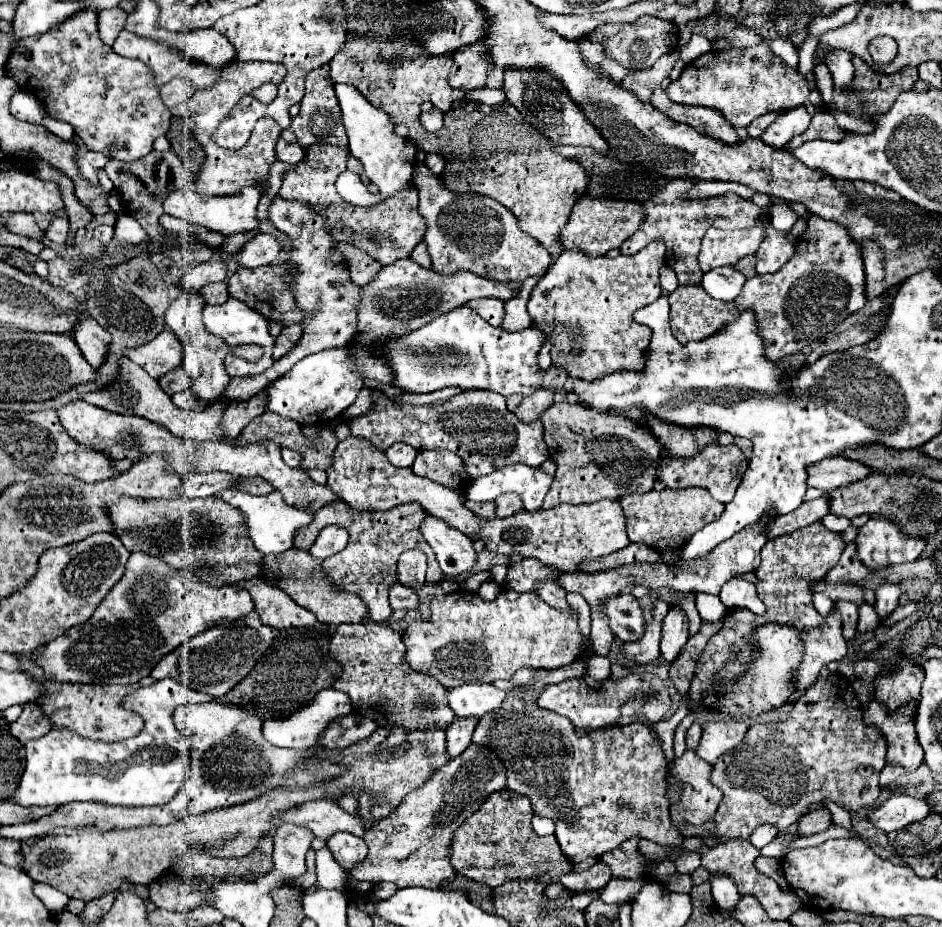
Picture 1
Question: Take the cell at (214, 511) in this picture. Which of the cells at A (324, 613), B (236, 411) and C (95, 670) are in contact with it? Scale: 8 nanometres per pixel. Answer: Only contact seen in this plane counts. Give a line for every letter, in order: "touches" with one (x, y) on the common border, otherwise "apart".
A: touches (262, 565)
B: apart
C: touches (180, 568)

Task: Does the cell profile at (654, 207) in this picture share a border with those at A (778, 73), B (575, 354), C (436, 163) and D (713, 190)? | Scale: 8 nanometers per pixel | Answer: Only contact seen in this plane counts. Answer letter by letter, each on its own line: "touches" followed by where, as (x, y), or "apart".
A: apart
B: touches (646, 246)
C: apart
D: touches (714, 197)

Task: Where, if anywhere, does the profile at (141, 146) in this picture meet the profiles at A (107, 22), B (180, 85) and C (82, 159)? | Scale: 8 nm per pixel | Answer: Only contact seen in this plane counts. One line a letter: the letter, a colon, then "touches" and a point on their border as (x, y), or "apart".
A: touches (102, 40)
B: touches (162, 100)
C: touches (95, 151)

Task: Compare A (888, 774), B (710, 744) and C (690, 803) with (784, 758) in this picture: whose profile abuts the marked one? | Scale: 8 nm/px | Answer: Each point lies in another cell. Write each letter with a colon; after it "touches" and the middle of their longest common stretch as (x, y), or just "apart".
A: touches (879, 776)
B: touches (734, 748)
C: touches (720, 800)

